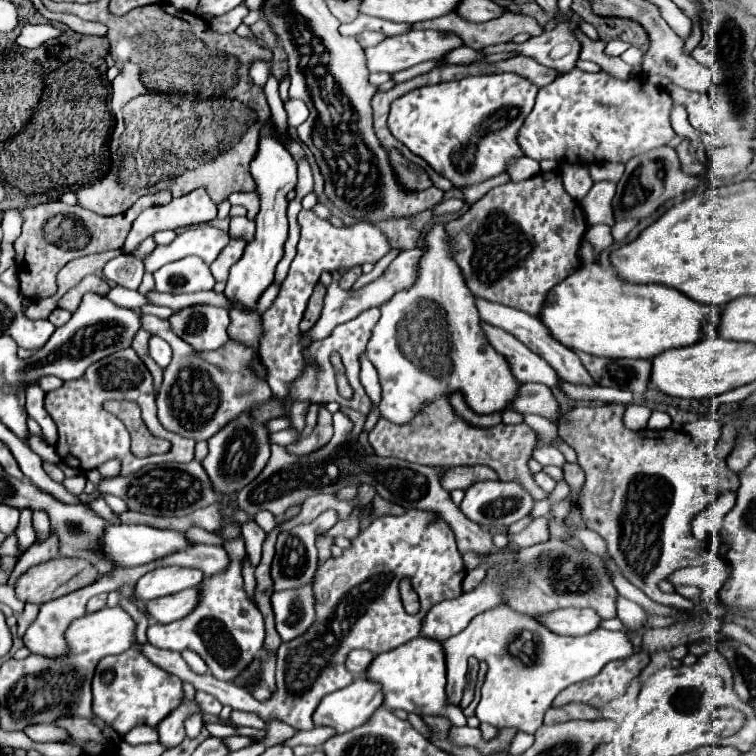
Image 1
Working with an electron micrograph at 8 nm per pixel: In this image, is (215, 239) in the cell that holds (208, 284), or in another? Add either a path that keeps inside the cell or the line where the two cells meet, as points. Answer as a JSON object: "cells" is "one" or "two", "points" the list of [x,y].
{"cells":"two","points":[[153,273],[158,268],[164,266],[164,264],[181,260],[186,256],[199,256],[209,265]]}

